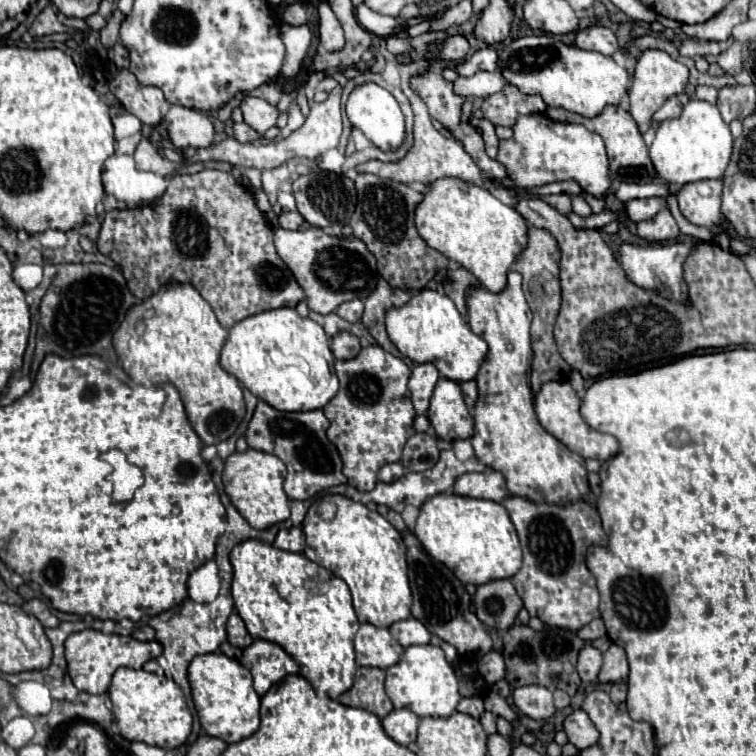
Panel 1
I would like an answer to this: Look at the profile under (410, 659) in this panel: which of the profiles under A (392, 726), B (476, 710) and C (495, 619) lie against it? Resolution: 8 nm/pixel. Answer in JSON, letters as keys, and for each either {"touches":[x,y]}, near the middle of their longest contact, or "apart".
{"A":{"touches":[409,710]},"B":{"touches":[457,703]},"C":"apart"}

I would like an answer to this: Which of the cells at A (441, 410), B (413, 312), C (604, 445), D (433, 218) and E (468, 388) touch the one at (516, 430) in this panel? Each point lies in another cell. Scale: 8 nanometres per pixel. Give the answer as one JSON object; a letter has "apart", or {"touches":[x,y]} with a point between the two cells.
{"A":{"touches":[474,425]},"B":{"touches":[483,340]},"C":{"touches":[552,434]},"D":{"touches":[497,292]},"E":{"touches":[477,397]}}

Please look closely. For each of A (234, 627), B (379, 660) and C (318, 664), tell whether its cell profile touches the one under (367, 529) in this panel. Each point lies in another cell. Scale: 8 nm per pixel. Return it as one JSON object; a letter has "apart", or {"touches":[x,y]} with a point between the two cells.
{"A":"apart","B":{"touches":[375,625]},"C":{"touches":[339,578]}}

